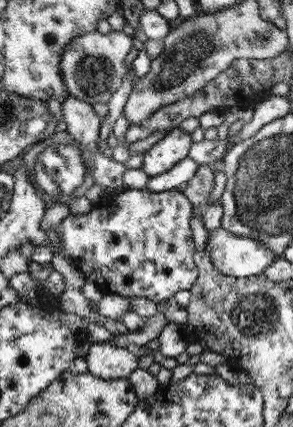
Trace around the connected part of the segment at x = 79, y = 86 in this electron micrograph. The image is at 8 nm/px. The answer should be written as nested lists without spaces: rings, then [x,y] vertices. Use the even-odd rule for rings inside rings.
[[[98,30],[82,34],[74,38],[62,54],[62,77],[65,78],[66,89],[72,97],[95,105],[96,103],[108,103],[110,96],[118,90],[118,86],[124,80],[127,71],[126,54],[132,48],[132,38],[126,36],[126,32],[112,31],[108,34]]]

